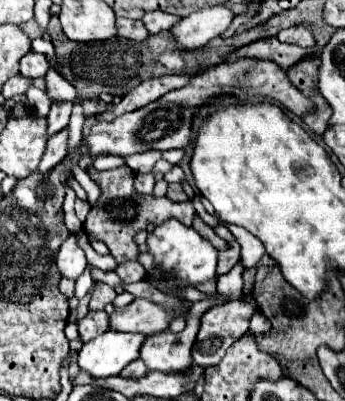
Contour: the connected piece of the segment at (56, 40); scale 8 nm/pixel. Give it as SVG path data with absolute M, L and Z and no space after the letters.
M51 17L47 25L47 33L55 47L57 61L61 65L61 75L77 87L81 99L95 99L99 97L99 93L111 93L123 97L139 83L165 75L167 69L159 63L159 55L165 49L173 49L173 47L177 49L173 37L167 31L159 35L151 35L149 41L141 41L141 43L123 37L121 39L115 37L111 41L99 41L99 43L73 43L61 33L57 17Z

